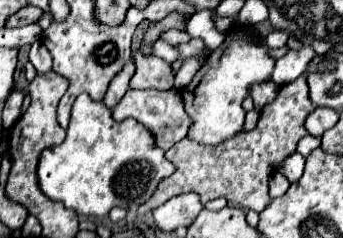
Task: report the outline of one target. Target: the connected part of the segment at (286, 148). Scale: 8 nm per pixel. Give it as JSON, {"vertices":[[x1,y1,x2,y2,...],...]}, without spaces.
{"vertices":[[301,75,299,79,285,83,279,97,263,107,259,123,253,131,239,133,237,137,231,137,217,147,181,139,165,153,167,159,175,165,175,173,171,177,165,177,165,181,157,185,153,197,149,197,145,205,161,205,175,195,193,191,201,197,203,205,211,199,225,197,231,207,255,209,257,213,263,211,265,205,271,201,267,193,267,177,281,165,281,161,285,161,285,157,295,153,297,141,307,135,305,119,313,109,315,107,309,101,305,75]]}

